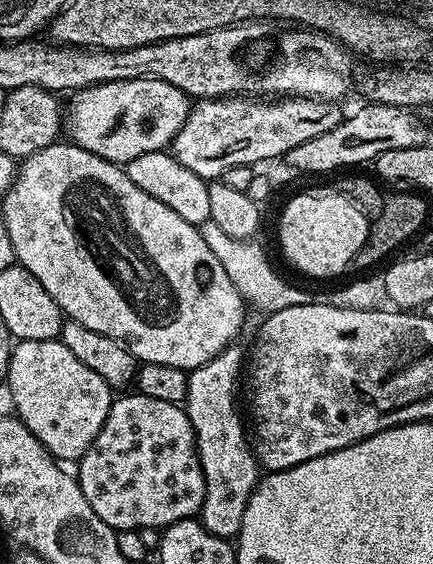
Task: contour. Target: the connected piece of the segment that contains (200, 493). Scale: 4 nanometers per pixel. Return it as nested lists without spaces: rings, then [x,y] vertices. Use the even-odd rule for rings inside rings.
[[[139,393],[131,394],[124,395],[121,399],[120,396],[113,398],[112,408],[102,425],[102,429],[98,433],[98,437],[94,437],[90,449],[86,449],[86,453],[78,460],[78,467],[80,467],[80,471],[78,470],[80,488],[82,489],[82,493],[86,493],[86,501],[90,501],[90,509],[94,509],[94,513],[98,513],[98,517],[102,517],[102,521],[106,521],[106,525],[111,527],[115,532],[140,531],[145,527],[163,529],[183,519],[197,518],[206,497],[206,481],[202,473],[200,455],[196,452],[196,431],[188,420],[188,412],[179,403],[154,401],[154,397],[146,397]]]

